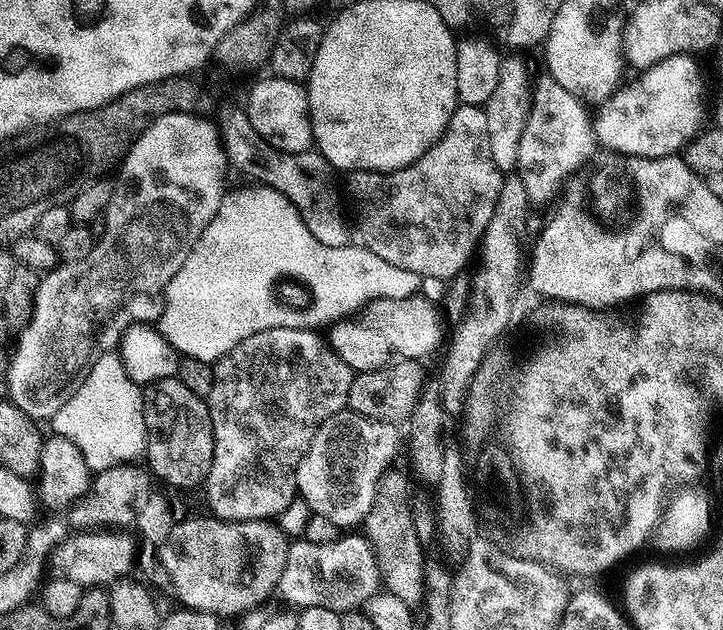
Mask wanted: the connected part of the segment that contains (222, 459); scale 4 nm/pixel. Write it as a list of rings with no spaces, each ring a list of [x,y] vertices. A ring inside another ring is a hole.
[[[271,328],[270,330],[262,330],[258,334],[250,334],[250,338],[238,342],[238,346],[234,346],[234,350],[230,350],[221,360],[215,361],[212,370],[214,386],[206,398],[210,422],[212,423],[212,433],[214,434],[214,458],[208,471],[208,479],[202,485],[202,492],[208,495],[207,511],[220,520],[266,522],[271,518],[279,518],[290,506],[292,500],[297,499],[296,468],[302,462],[314,434],[329,416],[338,414],[348,408],[348,395],[352,389],[352,377],[354,375],[352,367],[346,362],[342,362],[342,358],[338,358],[336,351],[325,343],[321,337],[320,341],[316,335],[317,333],[310,328]]]

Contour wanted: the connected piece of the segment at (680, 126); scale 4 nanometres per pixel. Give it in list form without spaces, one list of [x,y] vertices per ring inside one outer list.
[[[692,54],[671,56],[654,66],[643,69],[637,80],[629,79],[603,104],[595,109],[592,134],[595,143],[609,153],[626,156],[644,156],[646,159],[675,157],[701,131],[704,120],[704,76],[700,64]]]

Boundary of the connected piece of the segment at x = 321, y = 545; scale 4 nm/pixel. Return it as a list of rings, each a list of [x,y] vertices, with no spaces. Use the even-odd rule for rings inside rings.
[[[344,534],[341,540],[333,539],[331,542],[317,542],[312,538],[296,538],[289,543],[288,546],[288,559],[294,562],[294,572],[296,568],[296,600],[300,603],[300,606],[322,606],[323,608],[329,608],[335,612],[351,612],[359,609],[363,604],[366,603],[376,592],[381,591],[382,583],[380,578],[380,572],[378,568],[378,562],[375,560],[375,552],[371,548],[370,542],[363,534]]]

